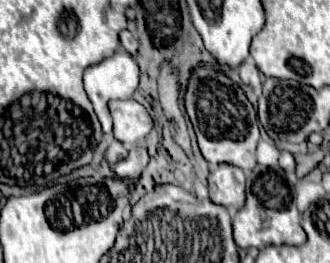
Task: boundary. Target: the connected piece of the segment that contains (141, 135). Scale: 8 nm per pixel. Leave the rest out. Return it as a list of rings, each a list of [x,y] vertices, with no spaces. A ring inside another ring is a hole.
[[[134,98],[110,102],[110,114],[114,120],[114,136],[124,144],[144,140],[154,126],[148,110]]]

